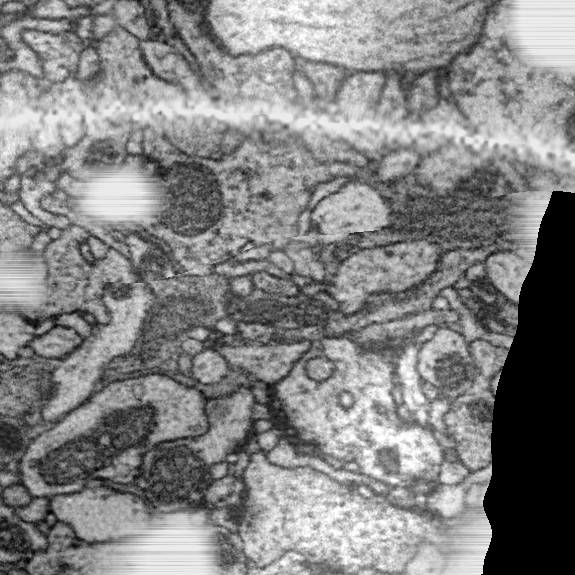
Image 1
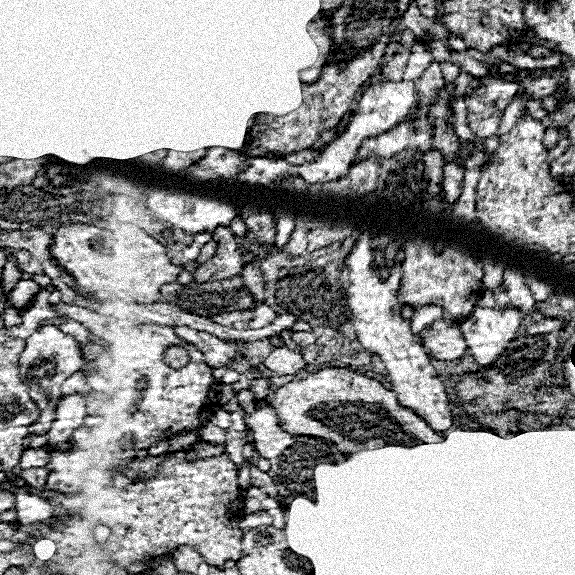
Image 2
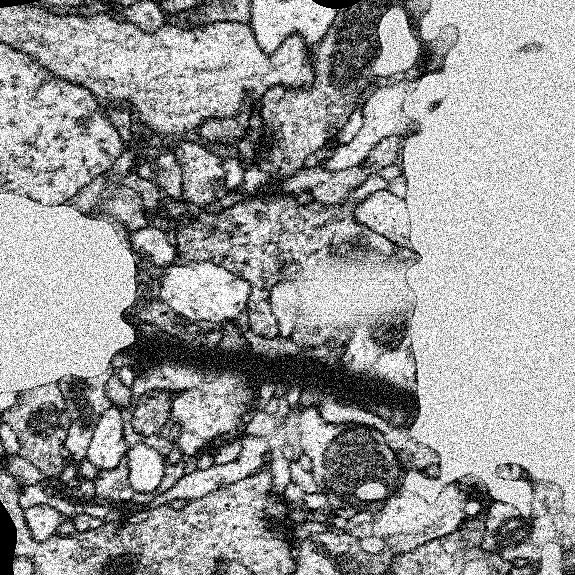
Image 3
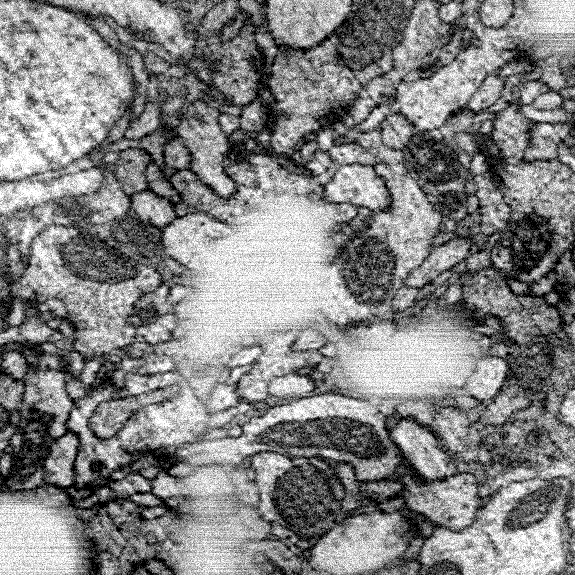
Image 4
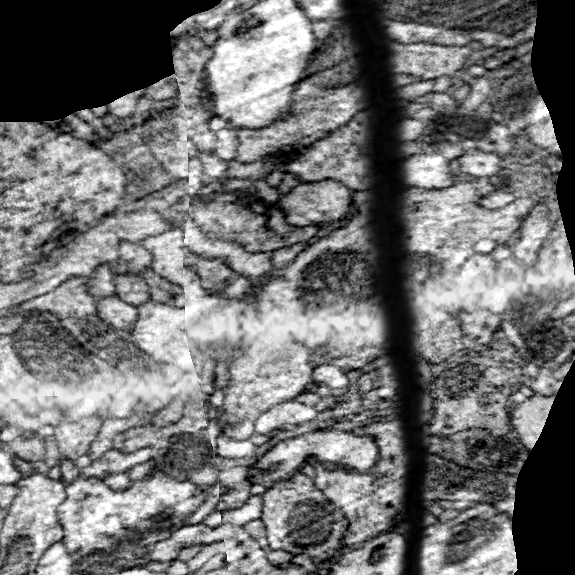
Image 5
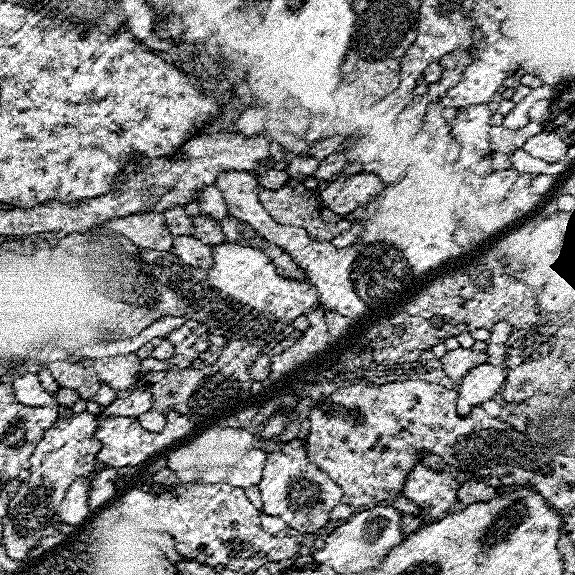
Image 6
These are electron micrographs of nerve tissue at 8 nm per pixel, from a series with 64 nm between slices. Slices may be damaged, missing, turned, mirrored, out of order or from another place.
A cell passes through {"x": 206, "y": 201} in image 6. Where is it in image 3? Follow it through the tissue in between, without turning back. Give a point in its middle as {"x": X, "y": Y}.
{"x": 167, "y": 171}

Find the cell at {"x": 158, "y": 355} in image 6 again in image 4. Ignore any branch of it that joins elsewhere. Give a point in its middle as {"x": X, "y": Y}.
{"x": 159, "y": 330}

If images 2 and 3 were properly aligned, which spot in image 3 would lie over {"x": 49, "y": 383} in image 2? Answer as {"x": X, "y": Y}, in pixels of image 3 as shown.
{"x": 86, "y": 391}

